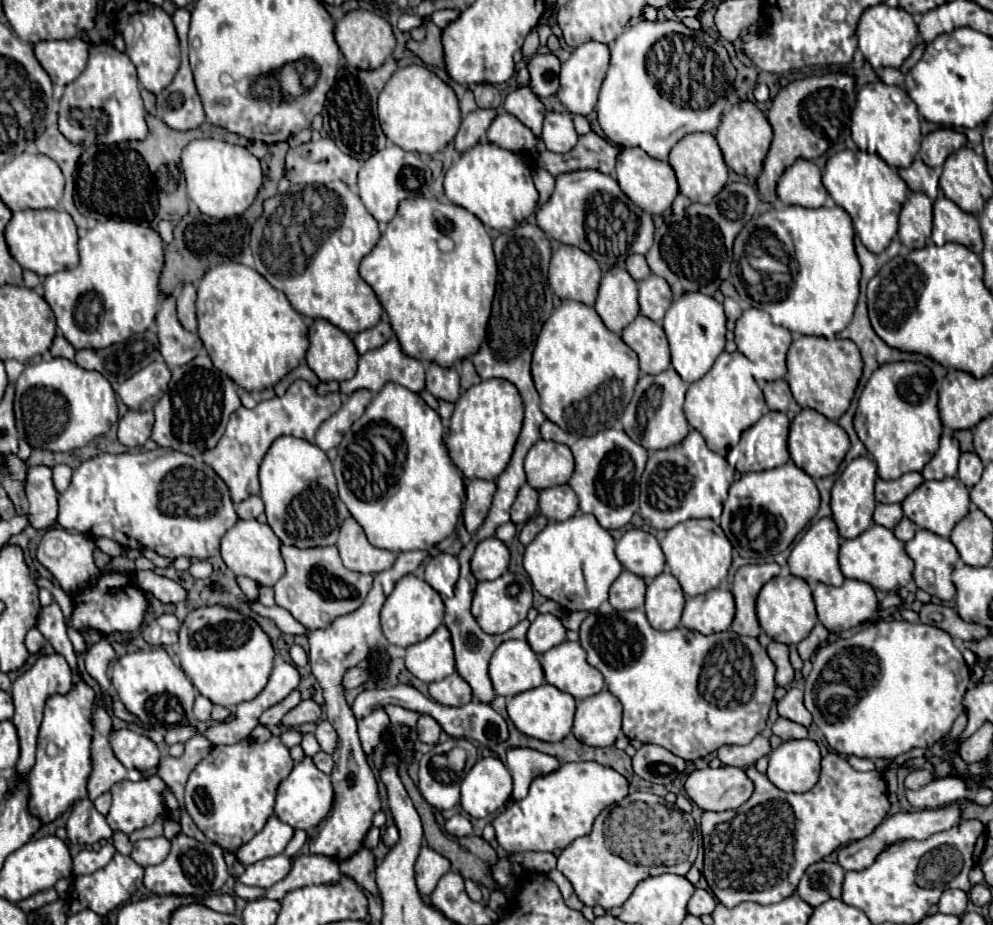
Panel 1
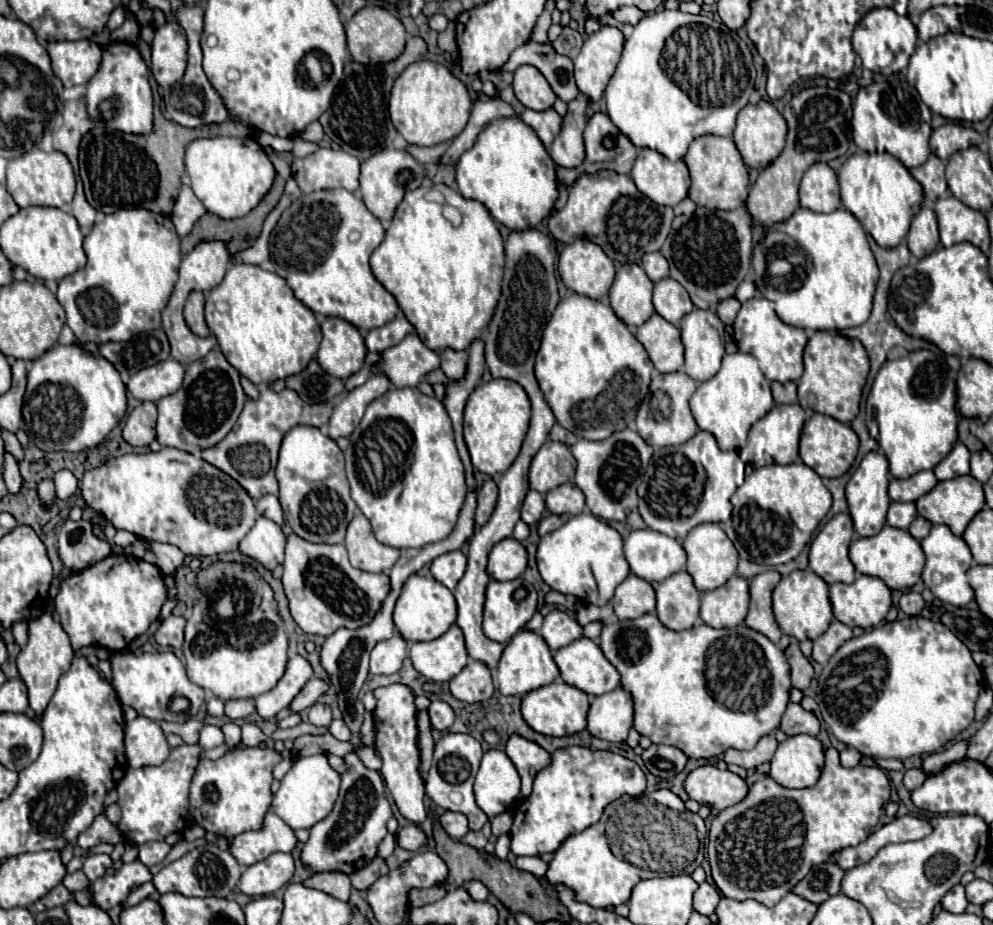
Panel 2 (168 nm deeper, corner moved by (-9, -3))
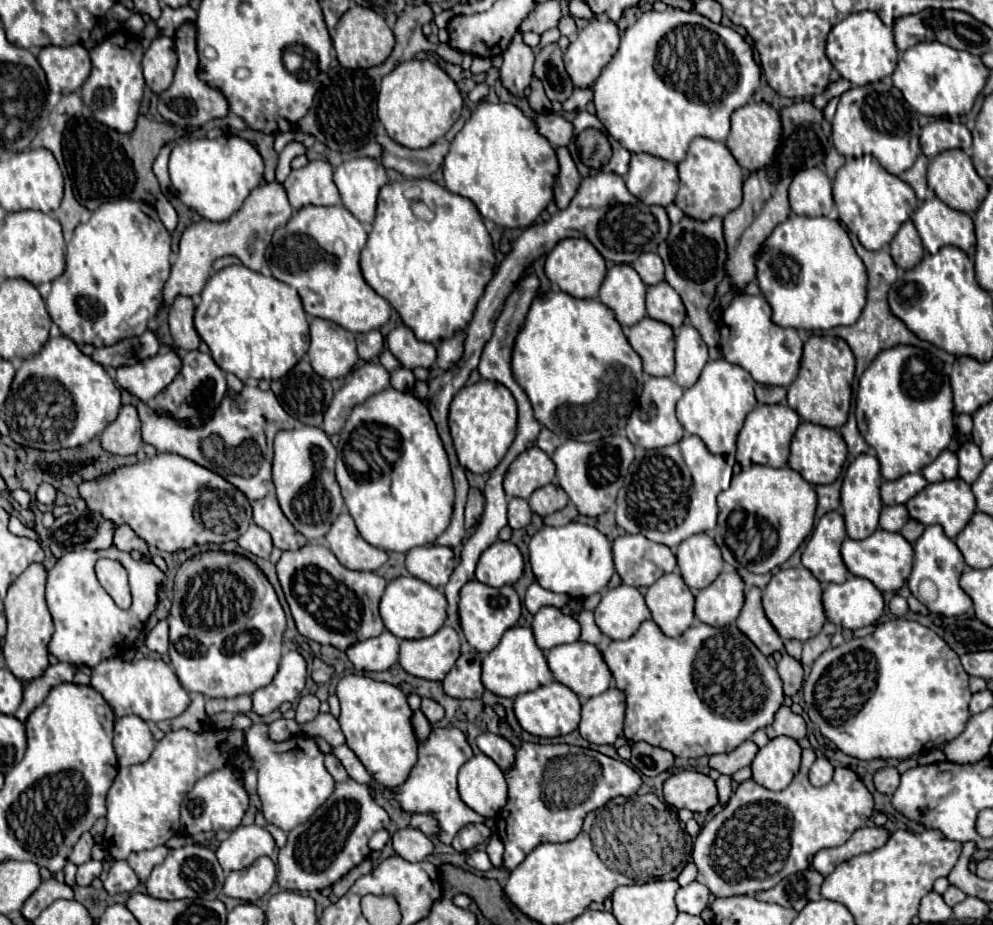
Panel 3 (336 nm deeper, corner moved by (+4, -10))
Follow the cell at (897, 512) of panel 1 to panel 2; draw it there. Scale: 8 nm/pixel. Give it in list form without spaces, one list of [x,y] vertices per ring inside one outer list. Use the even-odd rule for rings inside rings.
[[[892,502],[888,510],[888,524],[894,528],[908,528],[918,516],[914,502]]]

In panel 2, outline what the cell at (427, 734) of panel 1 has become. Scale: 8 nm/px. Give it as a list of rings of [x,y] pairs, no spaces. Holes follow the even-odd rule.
[[[434,700],[428,708],[428,714],[432,720],[432,728],[442,732],[446,732],[454,722],[454,710],[444,700]]]

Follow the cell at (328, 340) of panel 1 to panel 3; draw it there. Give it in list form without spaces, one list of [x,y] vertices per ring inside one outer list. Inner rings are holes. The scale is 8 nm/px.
[[[313,319],[307,355],[315,373],[327,377],[327,381],[351,373],[359,359],[353,333],[325,319]]]

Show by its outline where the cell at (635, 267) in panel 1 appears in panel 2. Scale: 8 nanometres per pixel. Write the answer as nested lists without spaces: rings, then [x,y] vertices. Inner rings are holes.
[[[652,252],[652,254],[644,254],[642,258],[642,268],[646,270],[648,278],[652,278],[652,282],[658,282],[662,278],[668,278],[668,262],[660,252]]]

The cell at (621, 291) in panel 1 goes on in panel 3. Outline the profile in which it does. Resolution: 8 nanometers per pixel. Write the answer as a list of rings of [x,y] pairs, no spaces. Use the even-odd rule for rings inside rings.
[[[613,265],[599,289],[599,299],[615,313],[615,319],[623,327],[629,327],[647,315],[645,289],[647,285],[631,265]]]

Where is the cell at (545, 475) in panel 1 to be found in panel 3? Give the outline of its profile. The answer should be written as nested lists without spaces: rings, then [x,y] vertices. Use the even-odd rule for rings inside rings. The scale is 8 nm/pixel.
[[[537,445],[523,451],[509,467],[503,487],[507,497],[529,499],[535,489],[549,485],[555,479],[555,463]]]

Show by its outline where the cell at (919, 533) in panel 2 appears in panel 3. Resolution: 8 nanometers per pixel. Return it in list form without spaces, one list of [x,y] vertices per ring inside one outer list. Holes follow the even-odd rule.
[[[911,519],[911,521],[907,521],[907,525],[901,529],[901,535],[903,535],[909,543],[915,543],[917,537],[923,533],[923,529],[925,529],[925,527],[923,527],[919,521],[913,521],[913,519]]]

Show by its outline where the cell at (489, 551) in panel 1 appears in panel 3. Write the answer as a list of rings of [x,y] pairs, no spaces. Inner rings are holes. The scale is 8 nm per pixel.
[[[495,541],[489,549],[483,551],[475,579],[491,585],[503,587],[513,585],[523,575],[523,555],[521,551],[509,541]]]

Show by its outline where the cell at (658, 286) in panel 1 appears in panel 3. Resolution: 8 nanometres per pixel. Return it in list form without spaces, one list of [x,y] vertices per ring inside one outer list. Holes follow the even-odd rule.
[[[667,281],[647,287],[647,313],[673,329],[679,329],[685,323],[683,301]]]

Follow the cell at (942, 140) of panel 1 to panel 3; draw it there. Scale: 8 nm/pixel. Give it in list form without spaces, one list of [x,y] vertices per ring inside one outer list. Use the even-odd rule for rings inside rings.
[[[939,119],[921,129],[921,151],[927,157],[935,157],[947,149],[971,149],[971,133],[965,125],[949,119]]]

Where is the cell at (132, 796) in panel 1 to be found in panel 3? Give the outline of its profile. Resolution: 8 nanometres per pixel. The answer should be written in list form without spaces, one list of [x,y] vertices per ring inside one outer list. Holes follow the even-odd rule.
[[[187,729],[171,731],[167,733],[151,753],[149,761],[141,765],[131,765],[119,769],[109,795],[107,795],[107,829],[105,829],[105,849],[111,853],[113,859],[127,859],[131,851],[145,851],[153,849],[157,845],[165,845],[169,839],[173,839],[179,831],[179,805],[183,797],[191,791],[195,781],[205,777],[207,773],[221,769],[225,765],[225,753],[231,749],[243,749],[243,733],[241,731],[201,731],[191,733]]]

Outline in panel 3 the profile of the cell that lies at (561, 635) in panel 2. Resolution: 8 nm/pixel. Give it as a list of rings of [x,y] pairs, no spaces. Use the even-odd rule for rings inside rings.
[[[541,607],[533,617],[533,635],[539,649],[549,651],[555,645],[575,643],[579,639],[579,623],[571,615],[563,615],[557,607]]]

